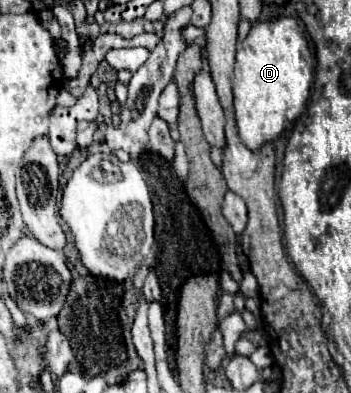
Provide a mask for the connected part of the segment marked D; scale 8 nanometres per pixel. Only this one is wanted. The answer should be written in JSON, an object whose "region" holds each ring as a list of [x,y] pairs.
{"region":[[[277,17],[253,23],[247,37],[239,43],[233,71],[235,115],[241,141],[259,149],[265,141],[273,143],[289,121],[305,109],[309,85],[313,81],[313,57],[303,31],[293,17]]]}

